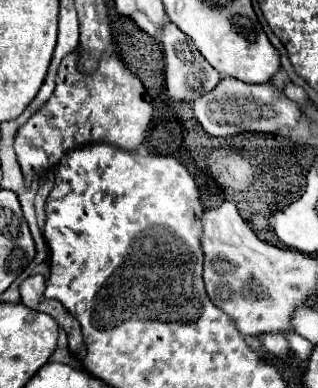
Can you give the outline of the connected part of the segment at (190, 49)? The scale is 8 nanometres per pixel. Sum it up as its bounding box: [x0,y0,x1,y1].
[162,22,220,102]

